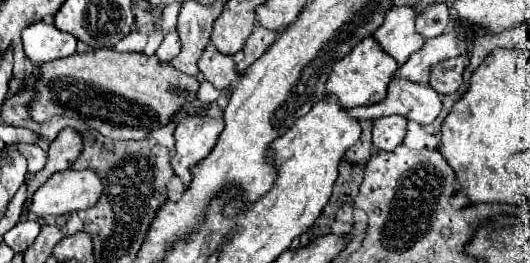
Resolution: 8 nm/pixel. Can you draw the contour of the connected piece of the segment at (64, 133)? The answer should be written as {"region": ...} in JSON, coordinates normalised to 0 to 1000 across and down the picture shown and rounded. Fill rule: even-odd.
{"region":[[[121,487],[113,494],[113,510],[106,517],[106,532],[94,548],[91,570],[91,616],[83,631],[83,646],[75,646],[75,662],[53,662],[49,677],[53,692],[53,760],[60,753],[60,738],[109,646],[125,646],[140,624],[140,608],[151,593],[155,570],[155,510],[140,487]]]}

